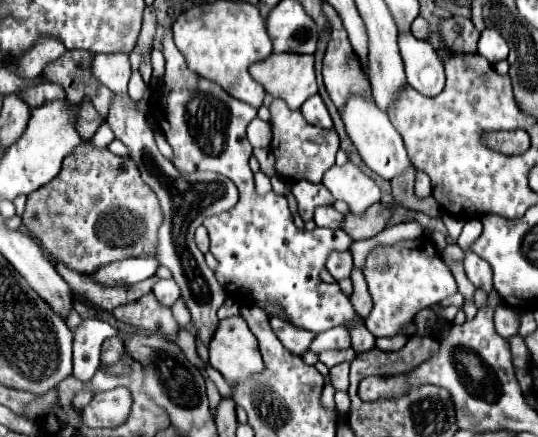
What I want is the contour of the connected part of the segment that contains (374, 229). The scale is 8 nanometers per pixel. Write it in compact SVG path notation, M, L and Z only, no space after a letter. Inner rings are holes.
M376 203L364 215L352 215L352 213L348 213L346 219L344 219L344 227L342 229L354 241L356 239L368 239L368 237L378 235L386 227L390 217L392 217L392 209L382 205L382 203Z

